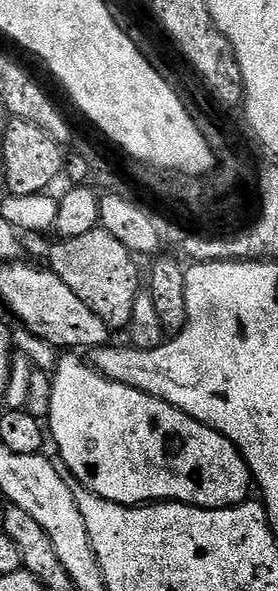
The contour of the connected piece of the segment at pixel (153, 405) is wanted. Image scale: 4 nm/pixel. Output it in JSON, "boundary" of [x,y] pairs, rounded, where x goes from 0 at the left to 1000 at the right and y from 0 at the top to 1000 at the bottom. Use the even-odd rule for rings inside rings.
{"boundary":[[[234,599],[216,604],[205,611],[201,623],[191,624],[183,629],[183,640],[191,640],[191,651],[176,657],[176,717],[169,711],[169,731],[173,736],[183,739],[183,751],[194,751],[198,756],[205,756],[205,765],[212,770],[219,770],[216,783],[230,787],[230,790],[241,794],[248,790],[245,804],[259,807],[266,814],[270,810],[281,812],[284,817],[291,817],[288,824],[302,827],[302,831],[313,832],[338,832],[360,843],[360,846],[381,846],[385,849],[414,849],[417,853],[460,853],[468,856],[504,856],[511,853],[529,853],[540,849],[633,849],[640,853],[683,853],[687,856],[701,856],[705,860],[842,860],[849,853],[878,853],[885,848],[899,844],[896,839],[896,819],[903,826],[903,812],[892,804],[867,805],[867,792],[874,799],[874,780],[867,775],[867,766],[856,765],[853,756],[835,751],[817,739],[809,739],[802,734],[788,734],[781,729],[773,729],[770,724],[748,724],[737,717],[719,717],[701,707],[687,707],[680,702],[662,697],[651,690],[629,689],[622,684],[608,684],[597,680],[594,675],[586,675],[576,668],[554,667],[547,670],[543,665],[522,663],[525,660],[511,660],[507,657],[475,657],[471,653],[442,653],[428,646],[414,646],[410,643],[392,643],[374,636],[367,629],[353,629],[345,623],[335,621],[331,614],[309,613],[306,616],[299,611],[288,609],[288,601],[277,599]]]}

